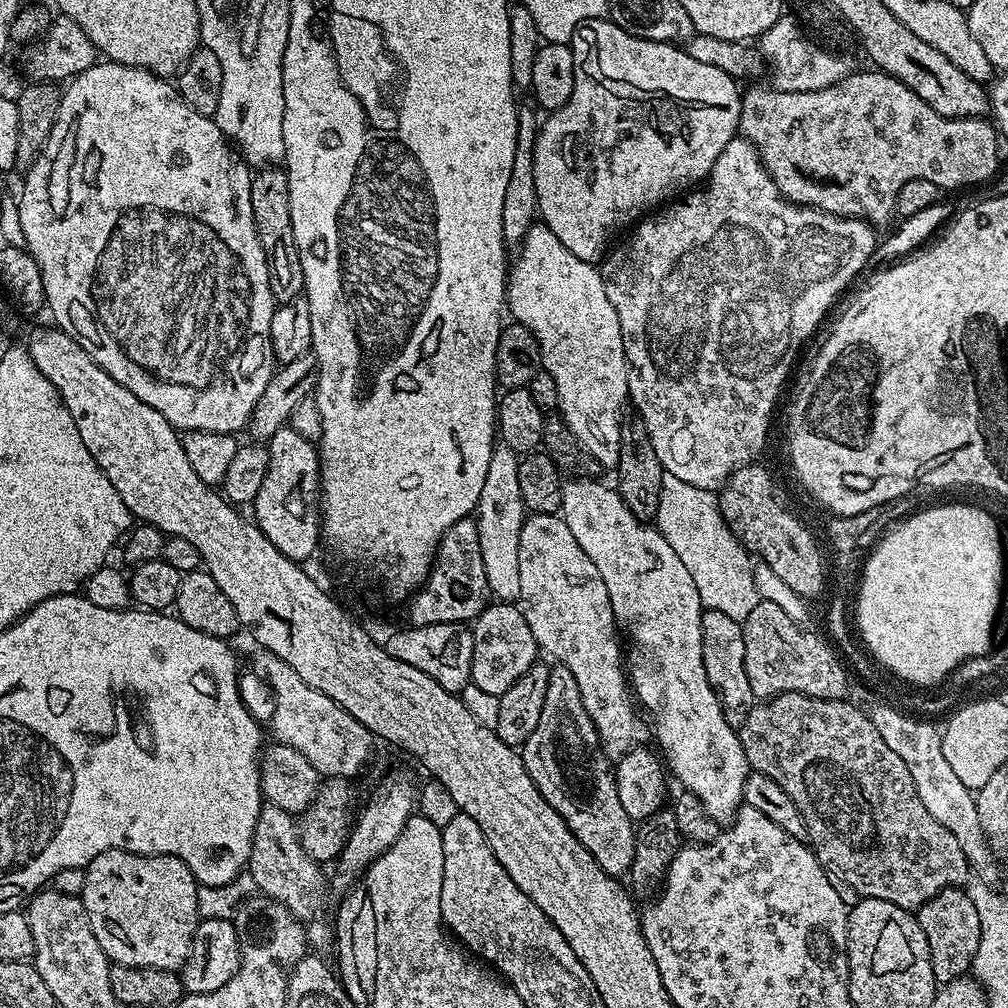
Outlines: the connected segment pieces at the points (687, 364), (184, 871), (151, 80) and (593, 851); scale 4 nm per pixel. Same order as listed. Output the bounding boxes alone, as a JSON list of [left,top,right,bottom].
[[602,138,878,490],[82,848,202,972],[18,62,277,434],[522,663,636,878]]

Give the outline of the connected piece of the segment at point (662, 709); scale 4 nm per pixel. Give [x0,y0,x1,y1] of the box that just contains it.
[559,478,750,822]

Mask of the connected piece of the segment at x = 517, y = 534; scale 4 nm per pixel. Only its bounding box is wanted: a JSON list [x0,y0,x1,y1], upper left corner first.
[474,444,526,602]

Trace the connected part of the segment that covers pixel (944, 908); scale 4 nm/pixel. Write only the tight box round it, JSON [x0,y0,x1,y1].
[915,887,980,986]

